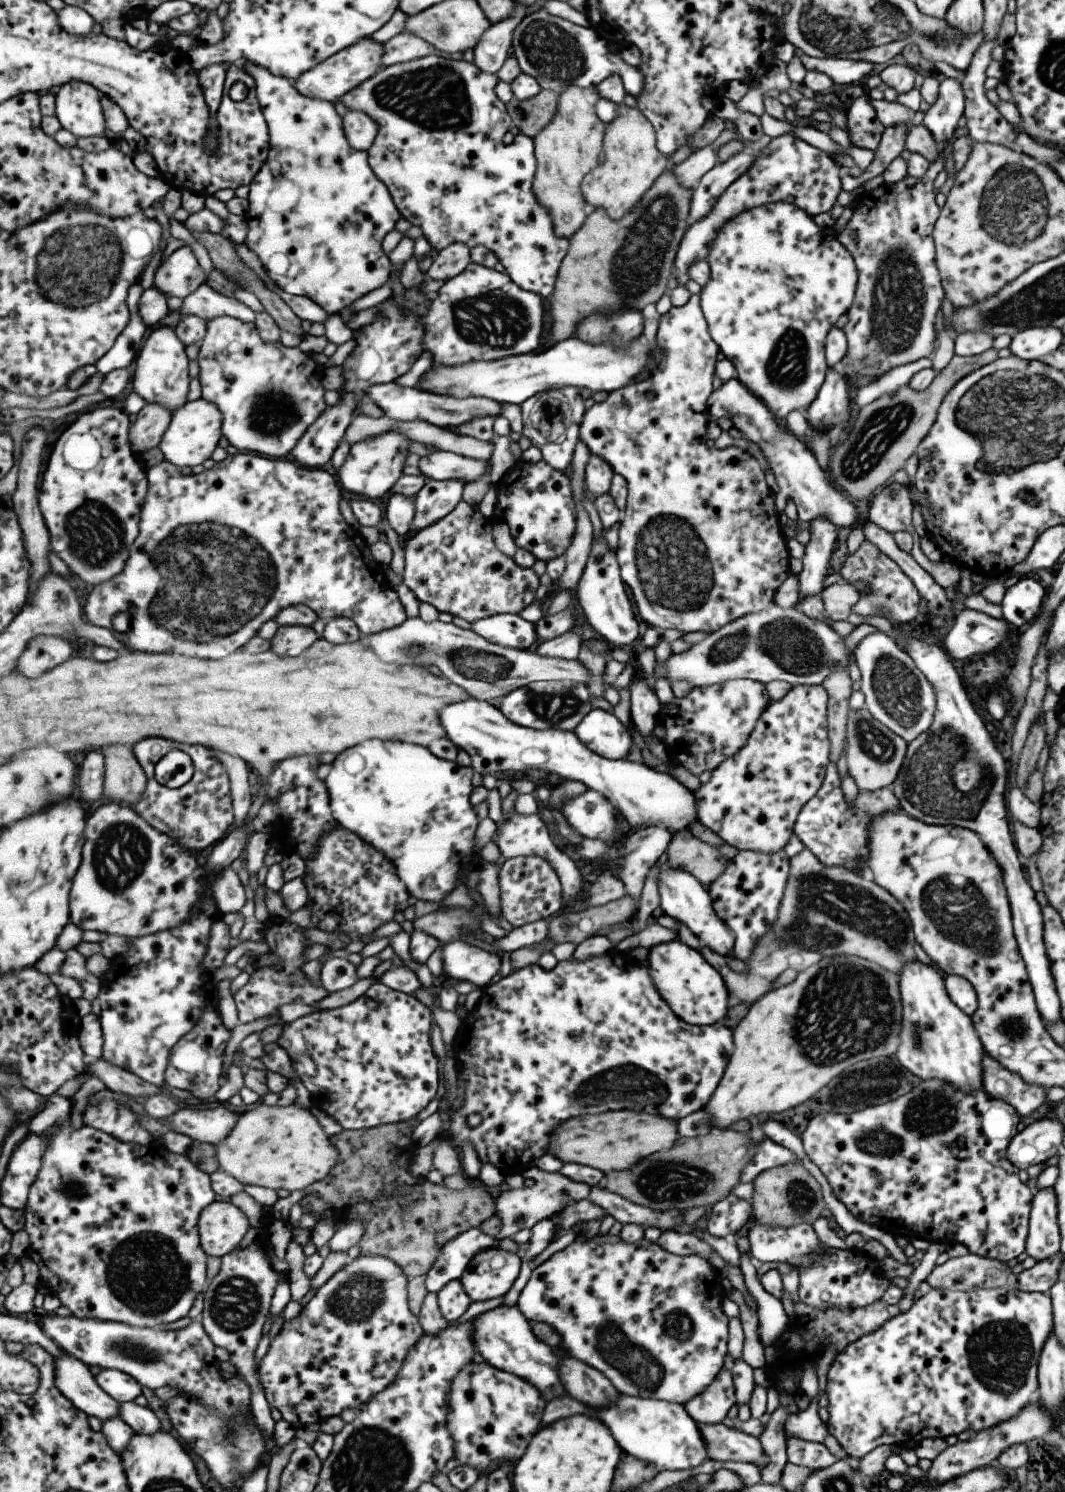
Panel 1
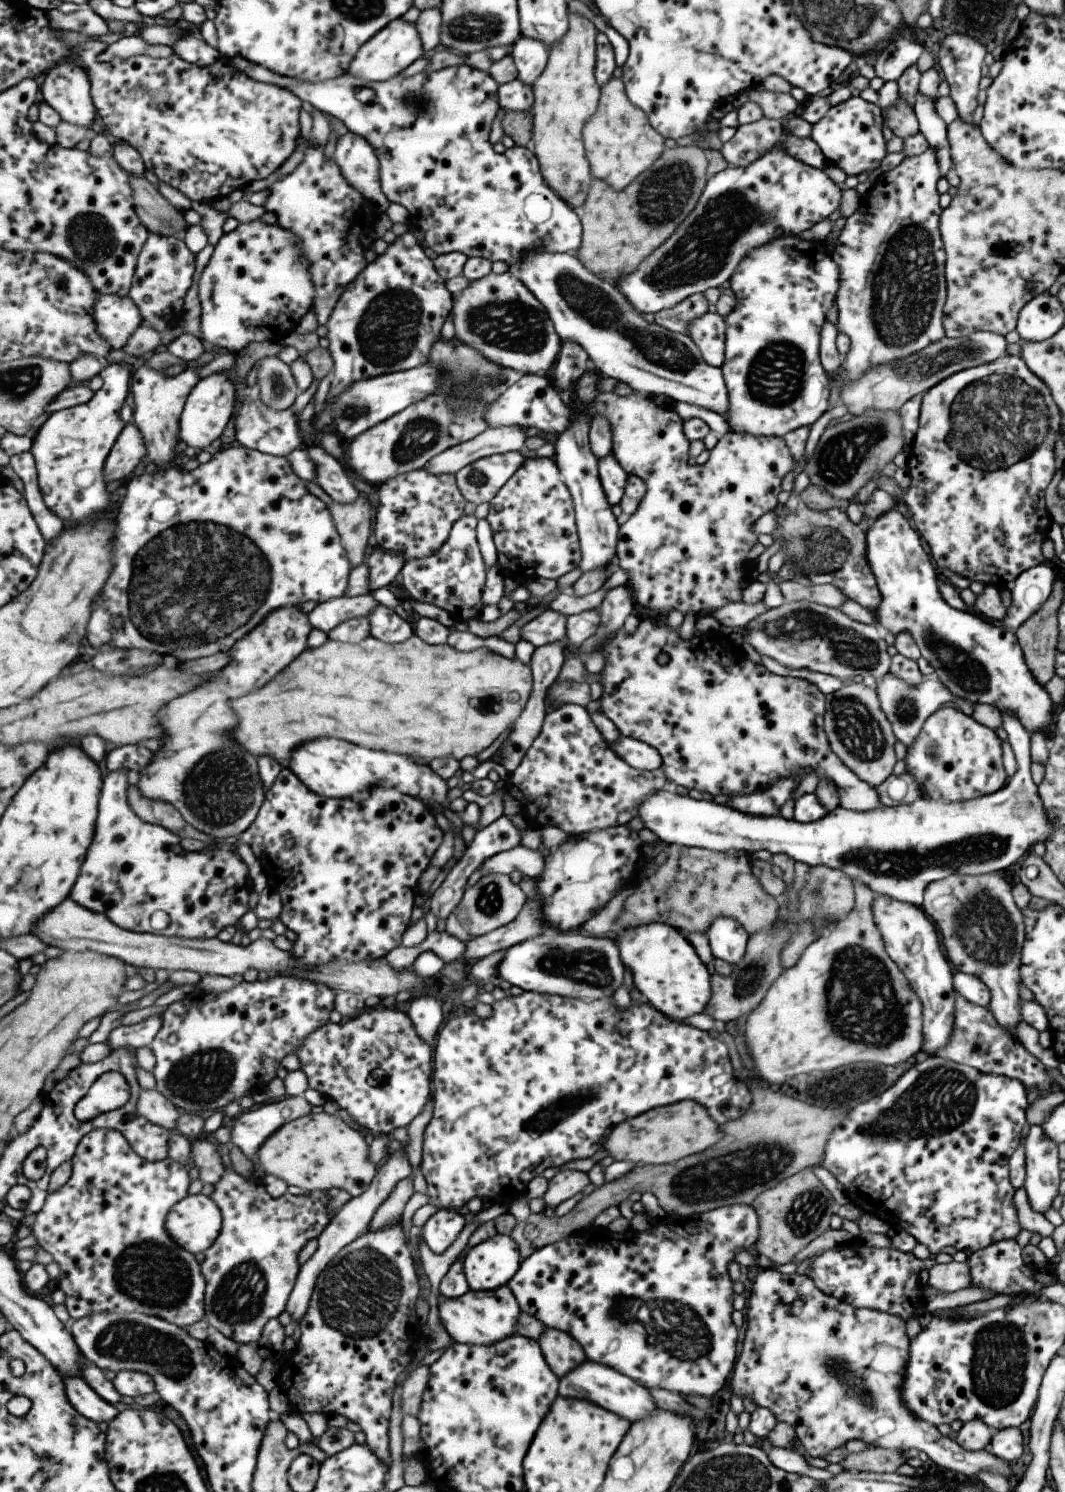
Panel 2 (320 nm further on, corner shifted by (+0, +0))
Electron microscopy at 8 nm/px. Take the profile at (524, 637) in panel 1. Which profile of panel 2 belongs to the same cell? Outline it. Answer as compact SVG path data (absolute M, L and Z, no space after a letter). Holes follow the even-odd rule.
M546 608L523 627L523 639L532 642L536 648L548 644L567 642L568 616Z

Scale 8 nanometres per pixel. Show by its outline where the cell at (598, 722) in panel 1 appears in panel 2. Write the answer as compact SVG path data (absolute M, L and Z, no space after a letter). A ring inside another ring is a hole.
M620 736L614 749L634 769L652 771L659 769L662 763L658 750L631 737Z

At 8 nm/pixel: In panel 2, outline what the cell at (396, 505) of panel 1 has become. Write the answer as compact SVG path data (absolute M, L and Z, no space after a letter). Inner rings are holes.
M426 467L390 478L377 487L376 492L379 501L376 508L376 546L388 553L402 553L407 561L430 557L441 549L450 537L455 522L465 515L465 506L468 501L459 488L457 474L431 474Z

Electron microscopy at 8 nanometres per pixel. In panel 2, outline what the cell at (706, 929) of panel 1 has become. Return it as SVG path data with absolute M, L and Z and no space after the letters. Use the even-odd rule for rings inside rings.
M714 918L705 936L715 959L735 966L744 957L749 935L734 920Z

